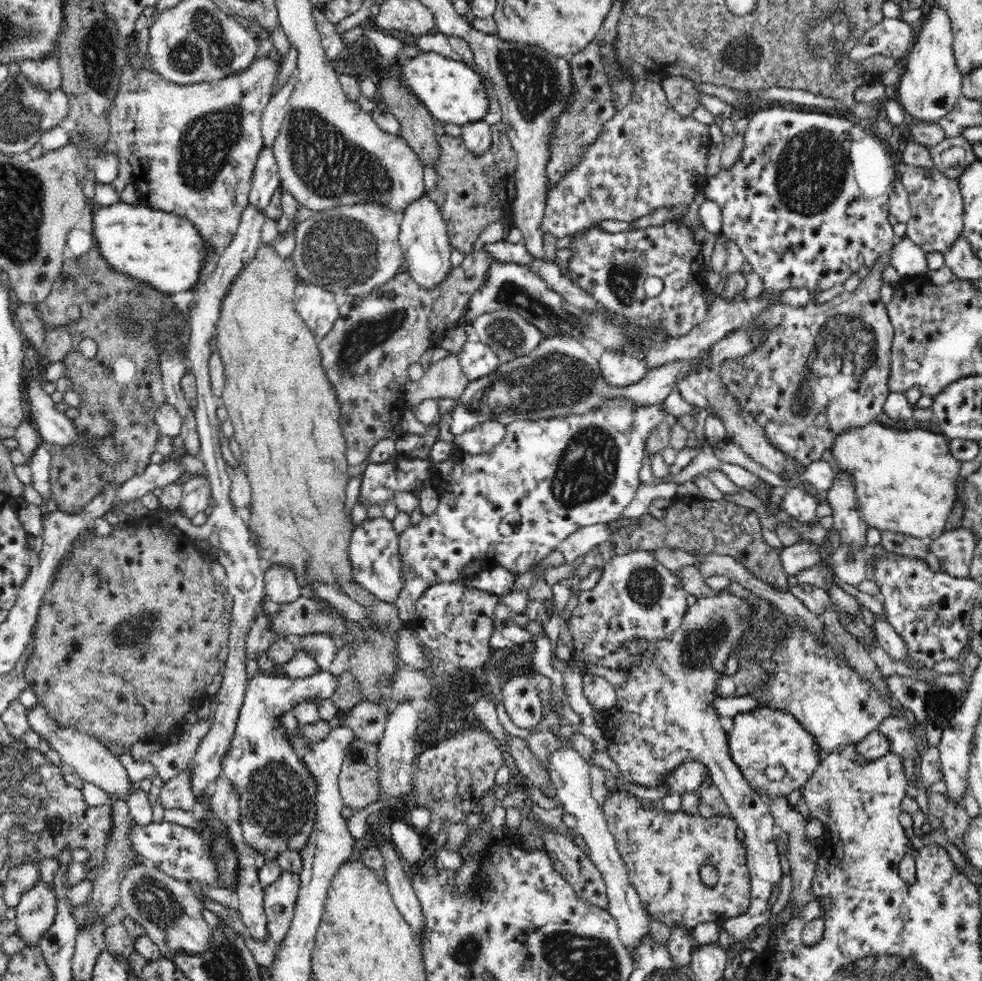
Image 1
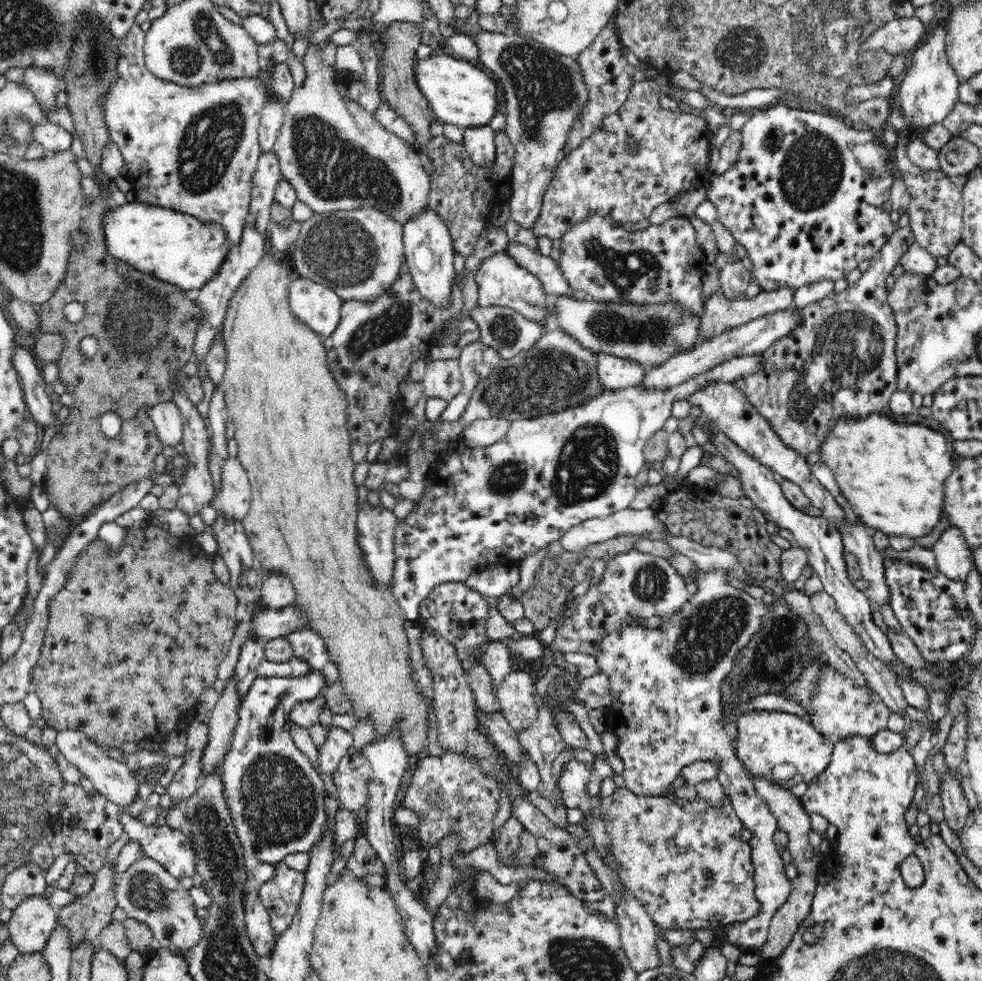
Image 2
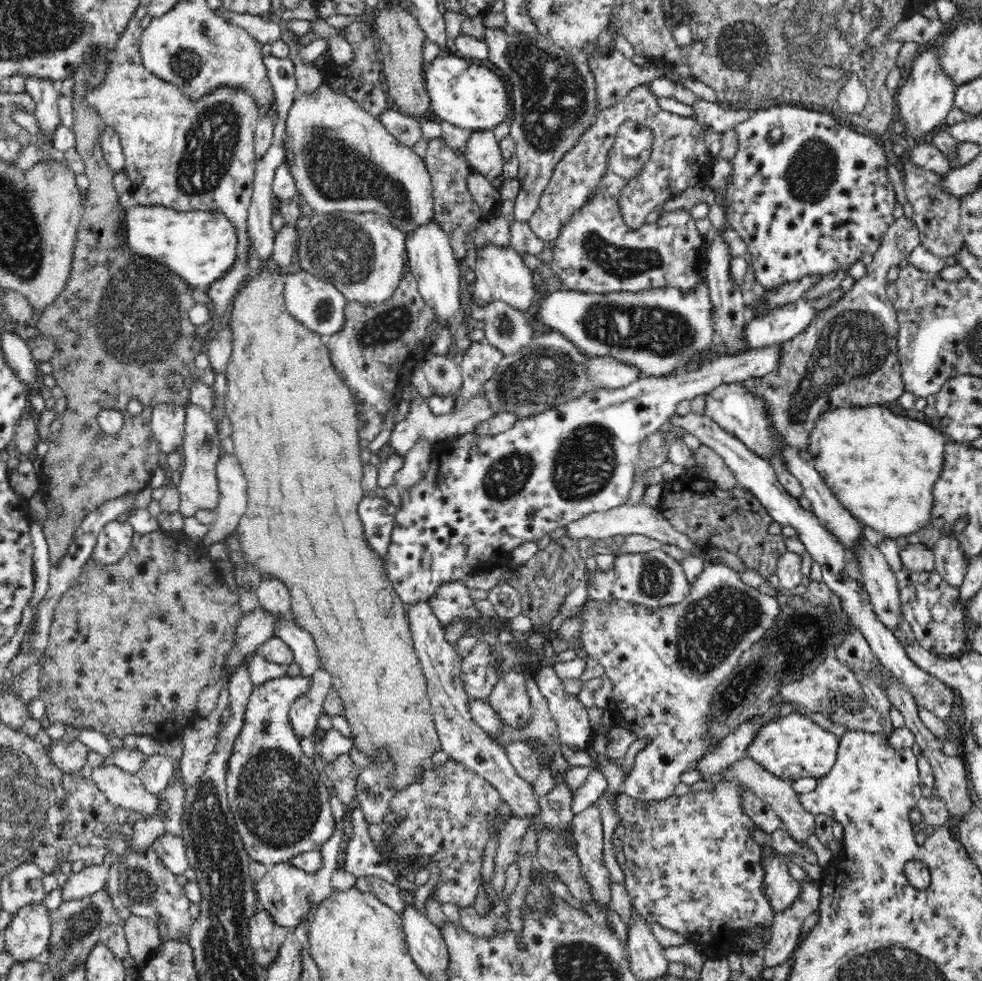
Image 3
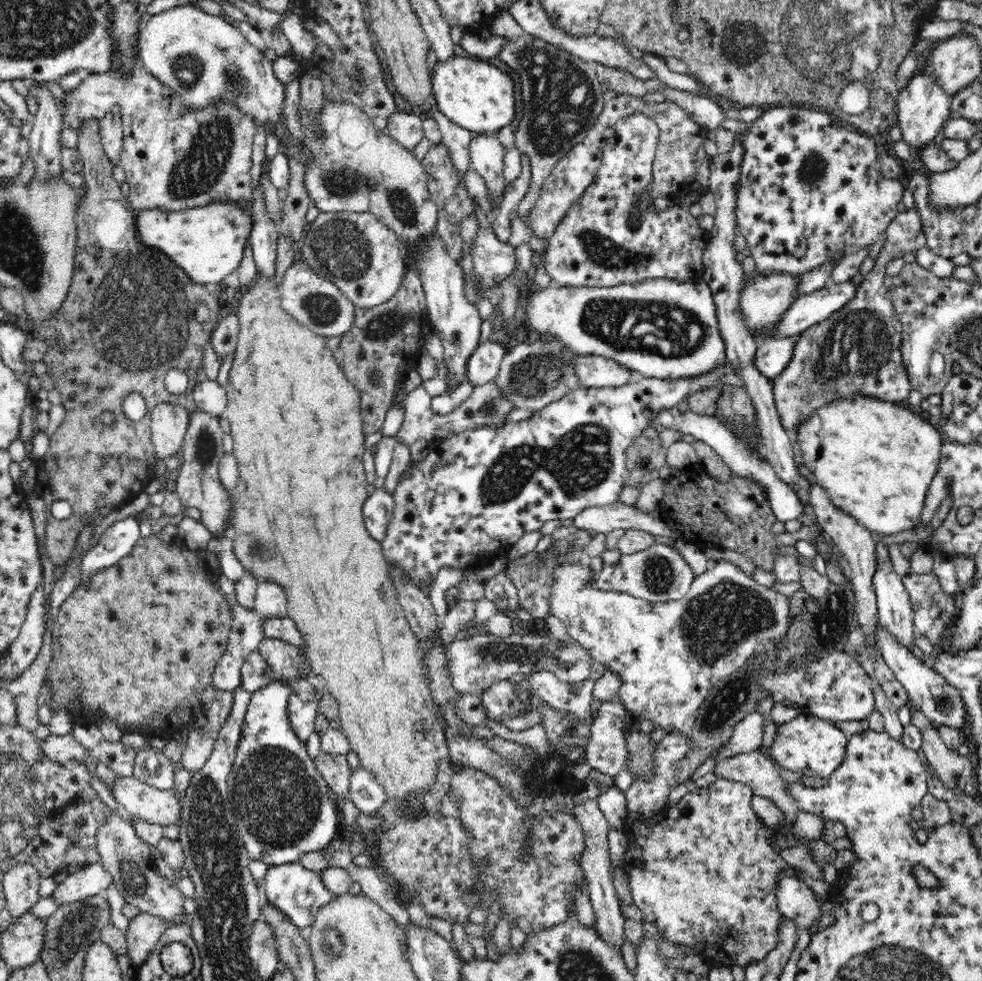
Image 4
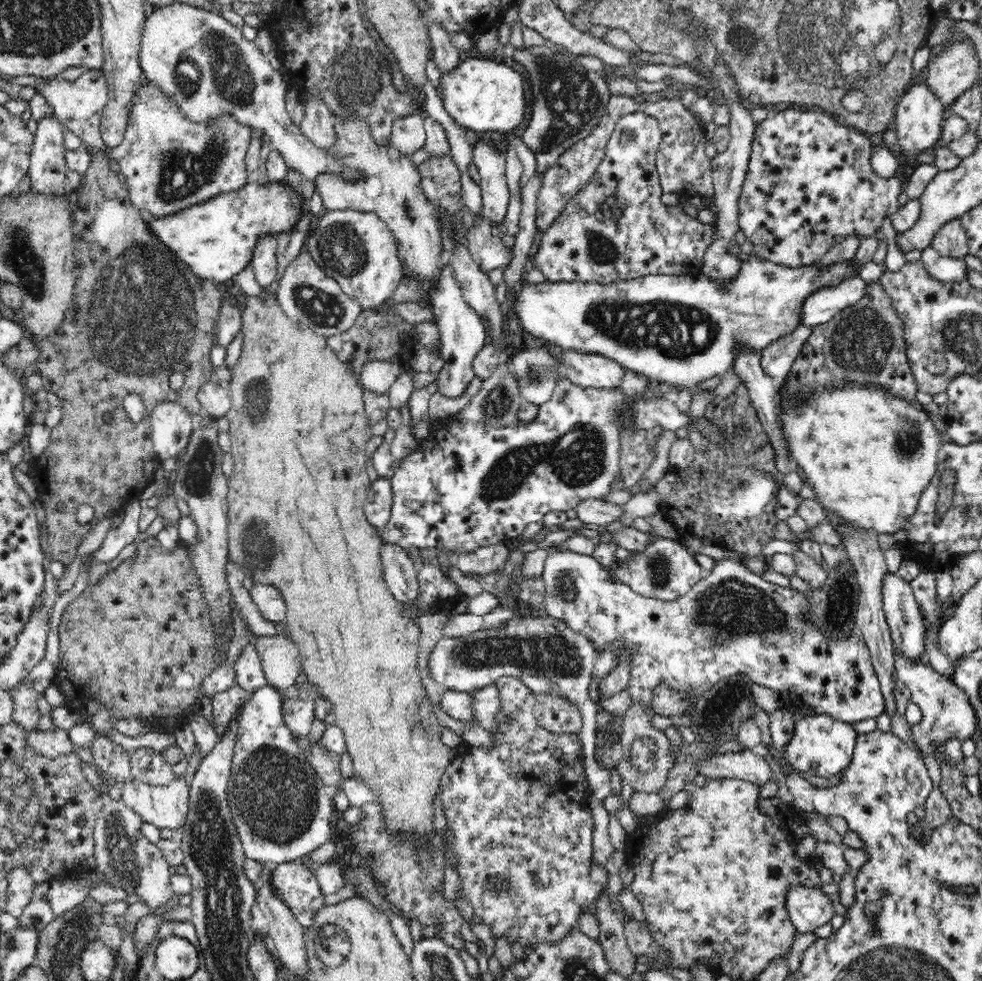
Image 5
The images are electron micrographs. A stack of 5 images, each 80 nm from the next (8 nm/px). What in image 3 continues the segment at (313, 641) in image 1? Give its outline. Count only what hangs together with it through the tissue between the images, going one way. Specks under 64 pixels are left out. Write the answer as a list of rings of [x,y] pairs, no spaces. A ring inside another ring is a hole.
[[[291,617],[288,620],[282,618],[281,622],[277,623],[275,637],[282,639],[292,649],[294,661],[302,670],[300,675],[310,677],[320,668],[313,638],[306,630],[298,627]]]

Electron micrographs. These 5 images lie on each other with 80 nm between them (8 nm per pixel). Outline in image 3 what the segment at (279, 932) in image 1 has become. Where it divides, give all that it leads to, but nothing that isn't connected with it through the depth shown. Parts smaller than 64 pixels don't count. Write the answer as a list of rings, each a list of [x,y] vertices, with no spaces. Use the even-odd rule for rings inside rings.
[[[319,751],[314,756],[314,765],[316,769],[320,771],[320,777],[322,782],[326,785],[328,790],[330,809],[335,815],[335,830],[332,836],[324,842],[320,848],[321,857],[323,858],[323,864],[319,868],[318,872],[306,873],[301,868],[294,867],[290,862],[280,863],[279,865],[269,866],[269,870],[266,877],[263,880],[256,882],[254,889],[258,896],[258,902],[264,906],[268,911],[271,920],[282,928],[282,930],[290,930],[296,924],[298,924],[301,916],[311,914],[312,906],[310,903],[314,902],[313,906],[316,906],[316,902],[321,902],[322,899],[328,898],[328,895],[332,892],[332,883],[330,883],[332,876],[334,875],[335,867],[338,866],[338,854],[340,854],[340,844],[344,840],[344,830],[346,830],[346,820],[348,820],[349,808],[332,793],[333,786],[332,781],[324,771],[324,762],[322,760]]]

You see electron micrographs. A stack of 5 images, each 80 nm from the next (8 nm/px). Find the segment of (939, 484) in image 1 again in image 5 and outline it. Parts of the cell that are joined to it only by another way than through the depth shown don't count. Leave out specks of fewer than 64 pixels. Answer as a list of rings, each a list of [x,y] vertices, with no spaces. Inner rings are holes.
[[[846,382],[842,388],[834,388],[834,390],[821,390],[819,394],[810,396],[810,404],[800,404],[800,406],[790,406],[784,400],[780,402],[780,418],[782,418],[782,436],[784,436],[785,443],[790,444],[790,458],[794,458],[800,468],[804,470],[810,486],[814,488],[816,496],[820,498],[818,502],[826,508],[827,513],[832,513],[837,517],[842,517],[848,521],[848,524],[854,527],[860,527],[867,531],[873,531],[875,534],[894,534],[900,530],[900,524],[909,515],[913,514],[916,510],[917,503],[920,500],[920,495],[924,489],[930,484],[932,478],[937,471],[938,466],[938,452],[941,445],[946,440],[941,431],[939,422],[930,420],[920,410],[916,410],[914,406],[910,406],[907,400],[902,400],[899,396],[895,396],[893,392],[889,392],[886,387],[880,387],[877,384],[853,384],[853,382]]]

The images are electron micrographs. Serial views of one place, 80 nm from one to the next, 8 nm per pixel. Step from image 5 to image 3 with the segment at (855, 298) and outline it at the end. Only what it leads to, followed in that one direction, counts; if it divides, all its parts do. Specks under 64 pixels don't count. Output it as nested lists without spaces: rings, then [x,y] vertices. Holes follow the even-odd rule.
[[[840,287],[832,290],[830,294],[822,295],[817,298],[802,297],[796,302],[788,303],[779,309],[768,312],[766,316],[760,318],[748,319],[745,326],[745,339],[749,350],[754,350],[757,347],[772,346],[773,343],[785,343],[787,340],[794,338],[800,334],[808,325],[811,324],[814,318],[818,317],[820,313],[826,312],[835,302],[843,297],[843,291]]]

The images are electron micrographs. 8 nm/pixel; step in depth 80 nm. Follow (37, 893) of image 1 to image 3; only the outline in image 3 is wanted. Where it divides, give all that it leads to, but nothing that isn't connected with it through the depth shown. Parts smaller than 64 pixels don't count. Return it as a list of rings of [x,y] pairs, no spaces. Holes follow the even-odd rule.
[[[43,902],[30,903],[22,906],[20,910],[17,910],[13,914],[11,921],[4,930],[4,949],[8,953],[12,953],[14,962],[24,962],[44,957],[52,932],[52,919],[50,919],[50,914],[50,910],[48,910]]]

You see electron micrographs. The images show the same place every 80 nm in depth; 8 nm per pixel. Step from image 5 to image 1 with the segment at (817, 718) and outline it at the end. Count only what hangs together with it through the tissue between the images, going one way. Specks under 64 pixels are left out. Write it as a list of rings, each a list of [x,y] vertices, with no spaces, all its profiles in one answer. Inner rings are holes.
[[[759,707],[749,712],[738,713],[733,717],[734,726],[728,732],[728,746],[731,757],[742,770],[748,784],[761,796],[787,796],[793,790],[804,786],[812,773],[822,764],[822,748],[819,740],[812,736],[798,719],[786,712]]]

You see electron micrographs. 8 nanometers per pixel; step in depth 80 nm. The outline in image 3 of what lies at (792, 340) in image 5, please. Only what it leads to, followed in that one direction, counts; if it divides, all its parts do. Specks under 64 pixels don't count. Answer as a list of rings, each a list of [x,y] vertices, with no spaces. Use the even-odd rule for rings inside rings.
[[[773,343],[735,355],[714,357],[690,372],[666,377],[642,376],[626,387],[615,389],[589,388],[576,399],[549,407],[540,414],[519,418],[514,426],[497,434],[470,432],[452,442],[446,440],[433,444],[430,468],[424,472],[422,480],[402,492],[404,506],[395,514],[388,550],[385,551],[384,567],[398,598],[405,607],[428,601],[440,585],[460,581],[474,570],[478,562],[512,552],[516,546],[530,540],[542,540],[556,528],[568,527],[626,504],[640,467],[636,466],[640,442],[674,416],[680,402],[708,395],[723,384],[740,383],[776,372],[782,356],[782,343]]]

